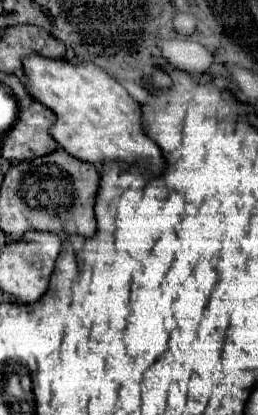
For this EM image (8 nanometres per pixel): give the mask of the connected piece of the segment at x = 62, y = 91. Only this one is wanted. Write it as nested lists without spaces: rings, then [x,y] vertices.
[[[26,56],[22,58],[22,70],[26,76],[24,86],[28,94],[56,114],[56,122],[52,124],[50,134],[70,156],[82,162],[92,162],[94,166],[100,166],[104,160],[146,162],[152,166],[152,172],[158,174],[158,170],[162,168],[162,154],[142,130],[142,114],[138,102],[102,68],[94,64],[70,64],[64,60],[50,60],[46,56]]]

